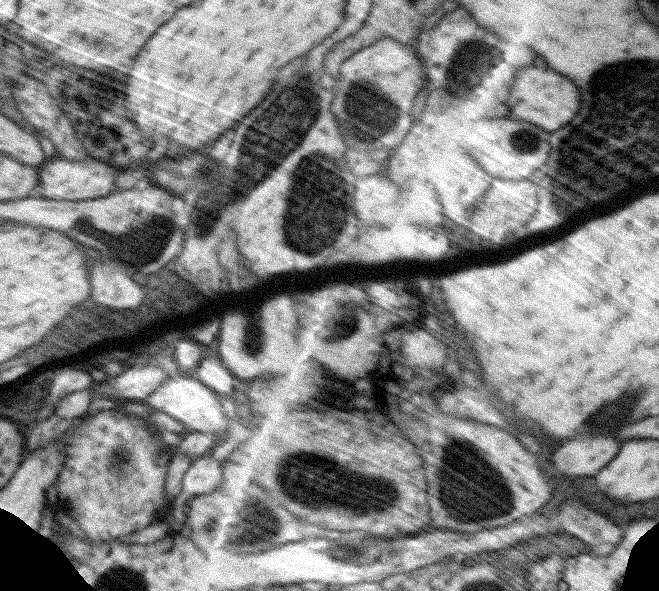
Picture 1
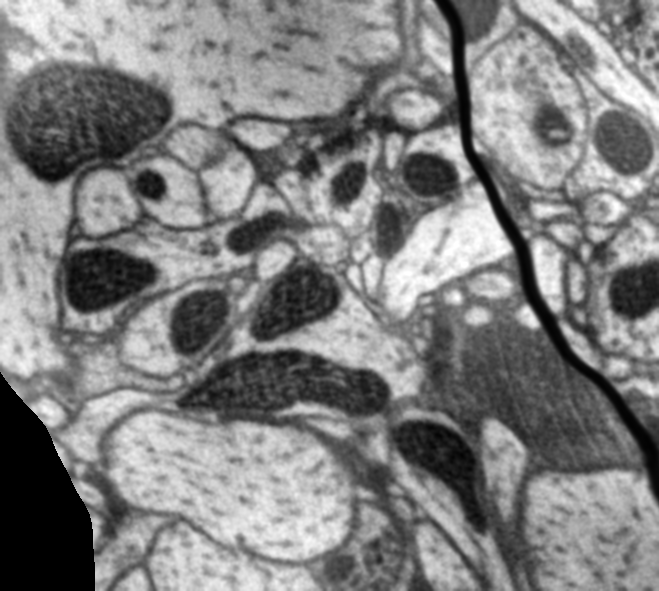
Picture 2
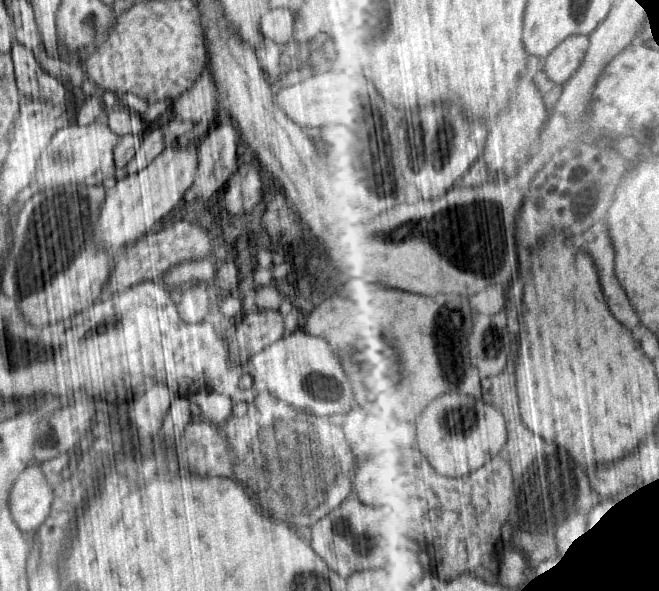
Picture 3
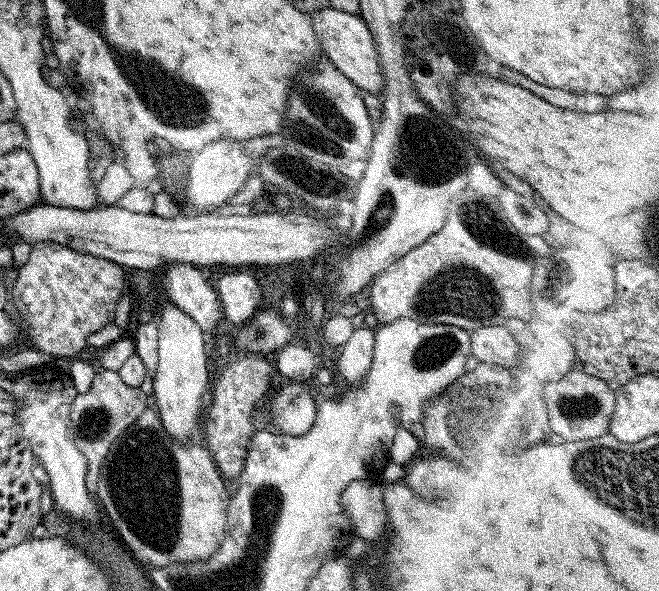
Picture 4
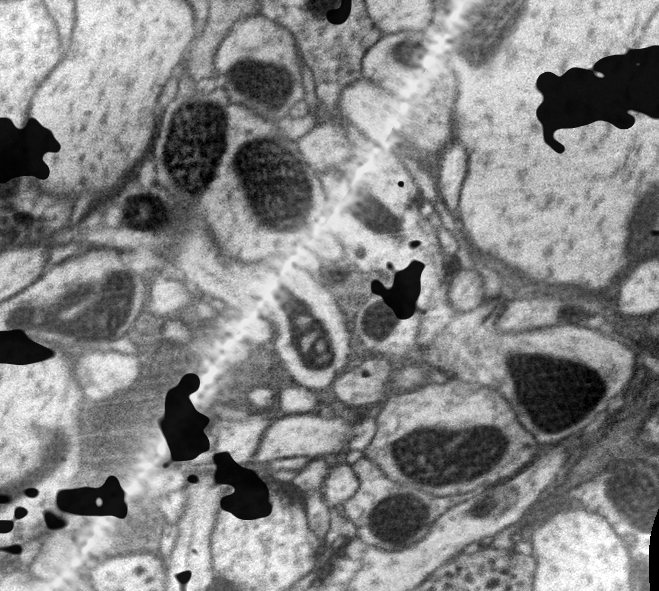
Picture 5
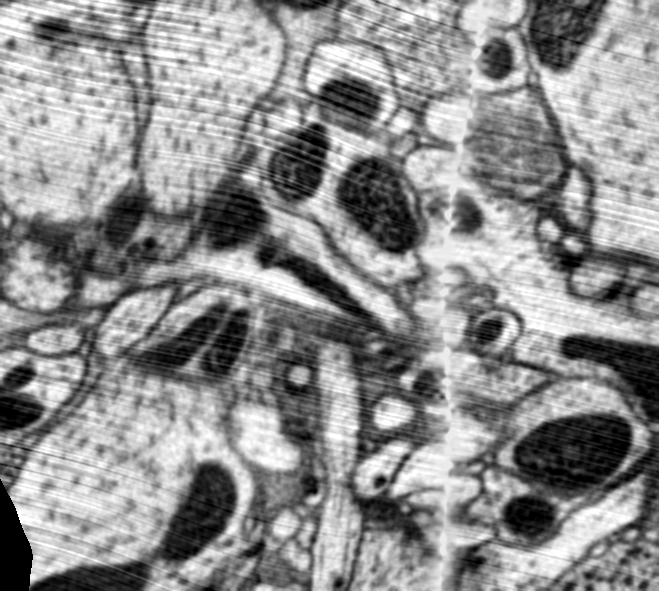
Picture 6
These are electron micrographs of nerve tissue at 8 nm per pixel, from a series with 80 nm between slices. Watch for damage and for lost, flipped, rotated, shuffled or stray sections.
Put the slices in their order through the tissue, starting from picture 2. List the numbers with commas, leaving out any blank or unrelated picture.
2, 1, 5, 6, 4, 3

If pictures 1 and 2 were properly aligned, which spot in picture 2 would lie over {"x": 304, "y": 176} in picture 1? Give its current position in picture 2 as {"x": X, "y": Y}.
{"x": 275, "y": 323}

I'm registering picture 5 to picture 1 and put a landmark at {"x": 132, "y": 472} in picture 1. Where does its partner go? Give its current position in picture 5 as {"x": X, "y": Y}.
{"x": 273, "y": 526}

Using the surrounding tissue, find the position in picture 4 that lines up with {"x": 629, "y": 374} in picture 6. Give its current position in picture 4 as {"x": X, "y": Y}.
{"x": 224, "y": 567}

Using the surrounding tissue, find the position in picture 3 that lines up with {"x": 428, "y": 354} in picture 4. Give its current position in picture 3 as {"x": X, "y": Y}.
{"x": 307, "y": 384}

